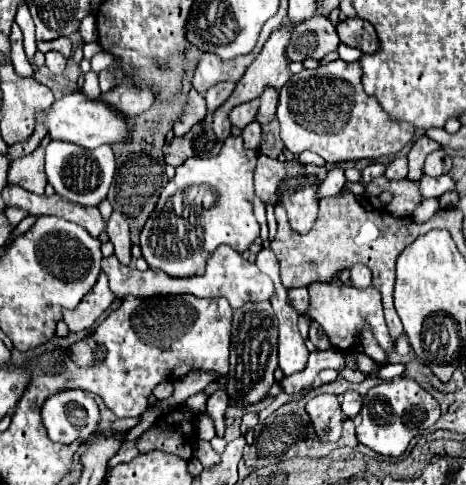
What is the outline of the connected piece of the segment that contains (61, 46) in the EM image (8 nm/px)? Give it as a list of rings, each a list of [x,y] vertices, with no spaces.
[[[60,37],[56,40],[37,43],[37,50],[40,50],[40,52],[45,54],[50,50],[55,50],[62,53],[66,59],[71,57],[72,48],[73,43],[68,37]]]

